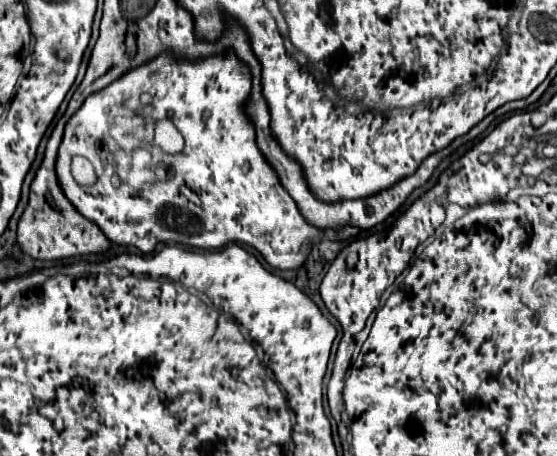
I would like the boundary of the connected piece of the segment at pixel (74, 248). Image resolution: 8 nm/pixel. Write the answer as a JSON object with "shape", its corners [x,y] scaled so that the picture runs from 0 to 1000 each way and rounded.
{"shape":[[[93,294],[93,303],[86,307],[75,364],[65,377],[65,390],[54,408],[54,443],[32,487],[29,535],[43,561],[54,561],[61,570],[108,570],[126,561],[187,553],[197,544],[197,531],[187,522],[187,513],[180,513],[180,500],[165,496],[165,487],[158,487],[154,478],[144,478],[144,469],[129,461],[122,434],[115,434],[97,382],[104,320],[108,320],[108,294]]]}

